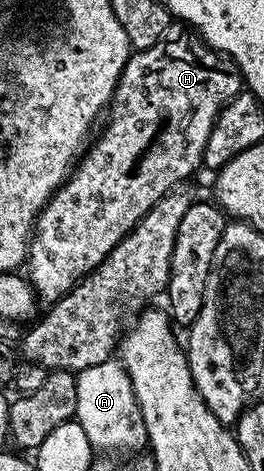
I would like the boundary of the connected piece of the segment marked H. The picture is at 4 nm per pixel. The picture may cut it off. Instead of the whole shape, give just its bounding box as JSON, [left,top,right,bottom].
[25,24,244,303]

